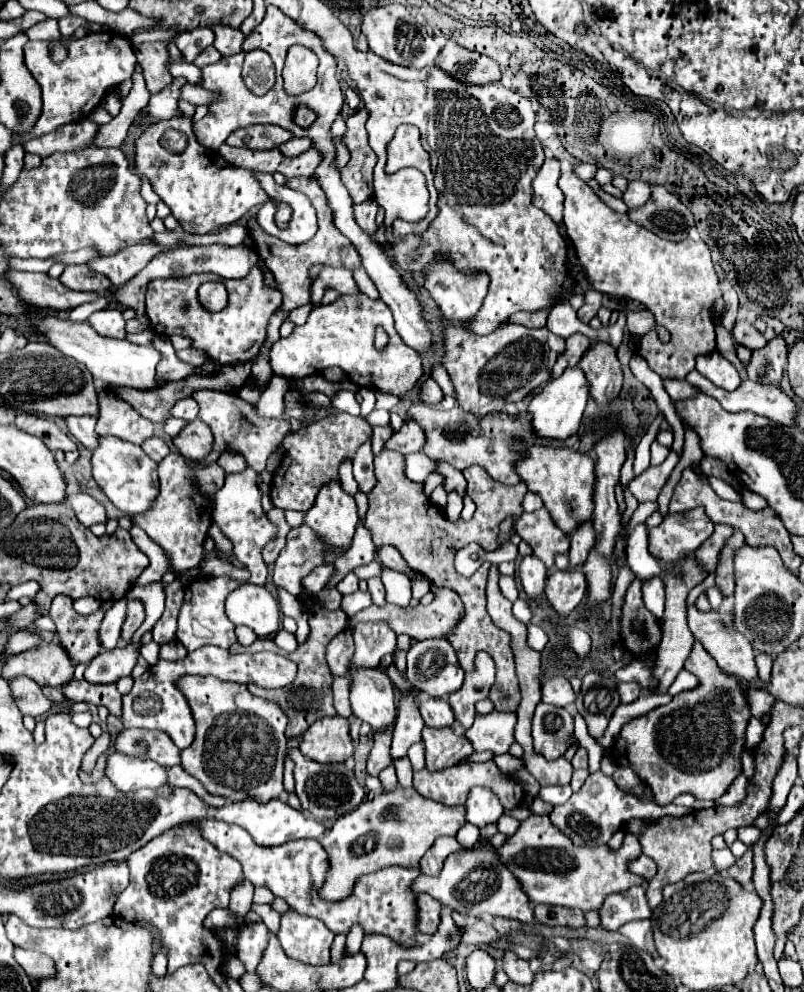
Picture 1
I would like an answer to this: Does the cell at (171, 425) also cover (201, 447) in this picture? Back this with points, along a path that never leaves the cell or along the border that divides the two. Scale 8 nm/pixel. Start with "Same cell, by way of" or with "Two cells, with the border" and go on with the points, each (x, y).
Two cells, with the border (173, 440), (175, 440), (176, 436), (180, 435), (180, 432), (183, 431), (184, 426), (188, 425), (188, 422)

